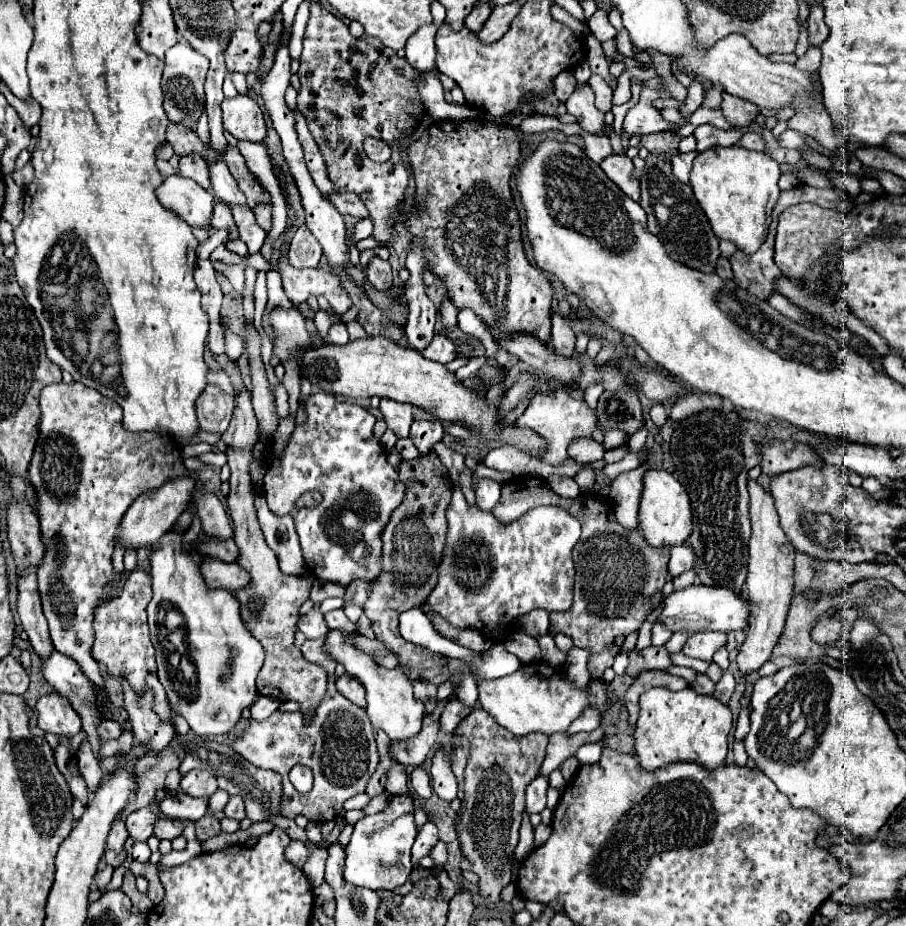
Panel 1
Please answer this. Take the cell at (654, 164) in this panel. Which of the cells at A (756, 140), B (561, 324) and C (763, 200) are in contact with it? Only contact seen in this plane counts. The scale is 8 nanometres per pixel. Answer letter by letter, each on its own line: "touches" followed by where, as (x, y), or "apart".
A: apart
B: apart
C: touches (703, 212)

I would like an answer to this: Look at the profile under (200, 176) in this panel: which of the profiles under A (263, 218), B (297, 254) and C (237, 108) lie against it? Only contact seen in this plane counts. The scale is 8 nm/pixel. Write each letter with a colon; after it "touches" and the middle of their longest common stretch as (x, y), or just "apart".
A: apart
B: apart
C: apart

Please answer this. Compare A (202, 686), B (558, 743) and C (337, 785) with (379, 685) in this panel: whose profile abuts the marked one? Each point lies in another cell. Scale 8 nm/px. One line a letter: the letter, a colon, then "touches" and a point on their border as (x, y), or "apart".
A: apart
B: apart
C: touches (328, 653)

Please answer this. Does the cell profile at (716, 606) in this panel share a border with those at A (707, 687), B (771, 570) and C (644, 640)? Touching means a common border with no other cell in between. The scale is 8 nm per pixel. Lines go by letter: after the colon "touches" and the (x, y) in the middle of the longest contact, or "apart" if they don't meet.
A: apart
B: touches (749, 607)
C: touches (659, 612)

